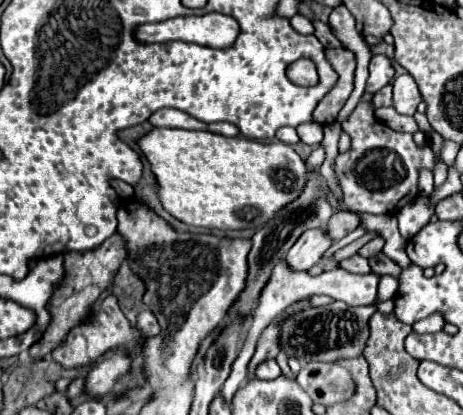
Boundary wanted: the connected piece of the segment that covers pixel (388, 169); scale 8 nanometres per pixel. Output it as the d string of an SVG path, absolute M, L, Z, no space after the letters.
M361 101L341 126L344 132L351 135L353 143L351 143L351 149L345 153L339 153L333 163L333 169L335 169L335 175L339 181L339 189L343 193L343 197L337 199L333 195L333 191L327 187L327 201L333 205L333 211L359 211L359 213L373 213L373 215L379 215L379 213L389 215L389 213L397 213L403 205L407 205L409 201L413 201L417 197L419 169L435 169L435 165L437 165L437 157L429 145L419 147L413 141L411 133L393 131L385 123L377 121L377 117L373 115L373 109L367 101L365 103Z

